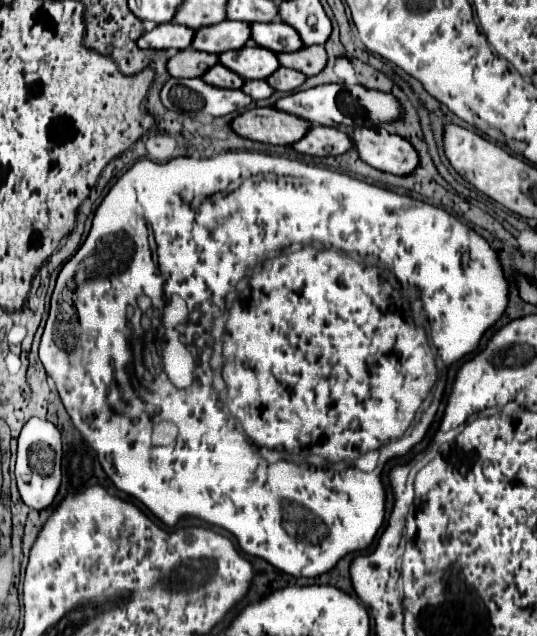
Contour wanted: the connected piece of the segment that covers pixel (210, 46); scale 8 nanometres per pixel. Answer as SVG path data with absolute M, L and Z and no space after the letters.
M224 20L212 28L200 28L196 30L192 48L202 52L214 52L222 54L228 50L240 50L250 42L250 24L230 22Z

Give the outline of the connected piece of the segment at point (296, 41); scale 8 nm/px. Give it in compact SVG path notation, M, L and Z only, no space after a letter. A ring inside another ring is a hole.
M276 18L272 24L252 24L252 40L276 54L296 52L304 46L298 32L280 18Z

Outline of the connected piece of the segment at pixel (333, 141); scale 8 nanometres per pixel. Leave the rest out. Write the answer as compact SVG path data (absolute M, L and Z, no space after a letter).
M312 126L308 130L308 136L294 144L294 150L310 156L336 156L348 152L352 146L352 138L338 128Z

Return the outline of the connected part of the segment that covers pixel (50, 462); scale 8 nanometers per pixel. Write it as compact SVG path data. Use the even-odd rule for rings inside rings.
M30 418L18 436L18 460L16 460L18 490L28 508L46 510L52 506L62 482L60 464L62 464L62 440L58 428L48 420Z

